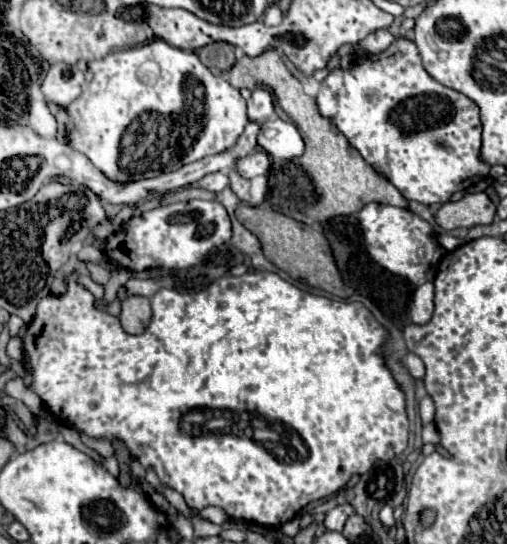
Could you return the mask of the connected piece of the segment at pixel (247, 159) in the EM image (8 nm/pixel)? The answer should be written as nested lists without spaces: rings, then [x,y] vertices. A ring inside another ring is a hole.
[[[255,151],[251,155],[245,155],[241,159],[237,159],[235,163],[235,169],[241,177],[245,179],[253,179],[253,177],[259,177],[259,175],[267,175],[271,167],[271,159],[265,151]]]

